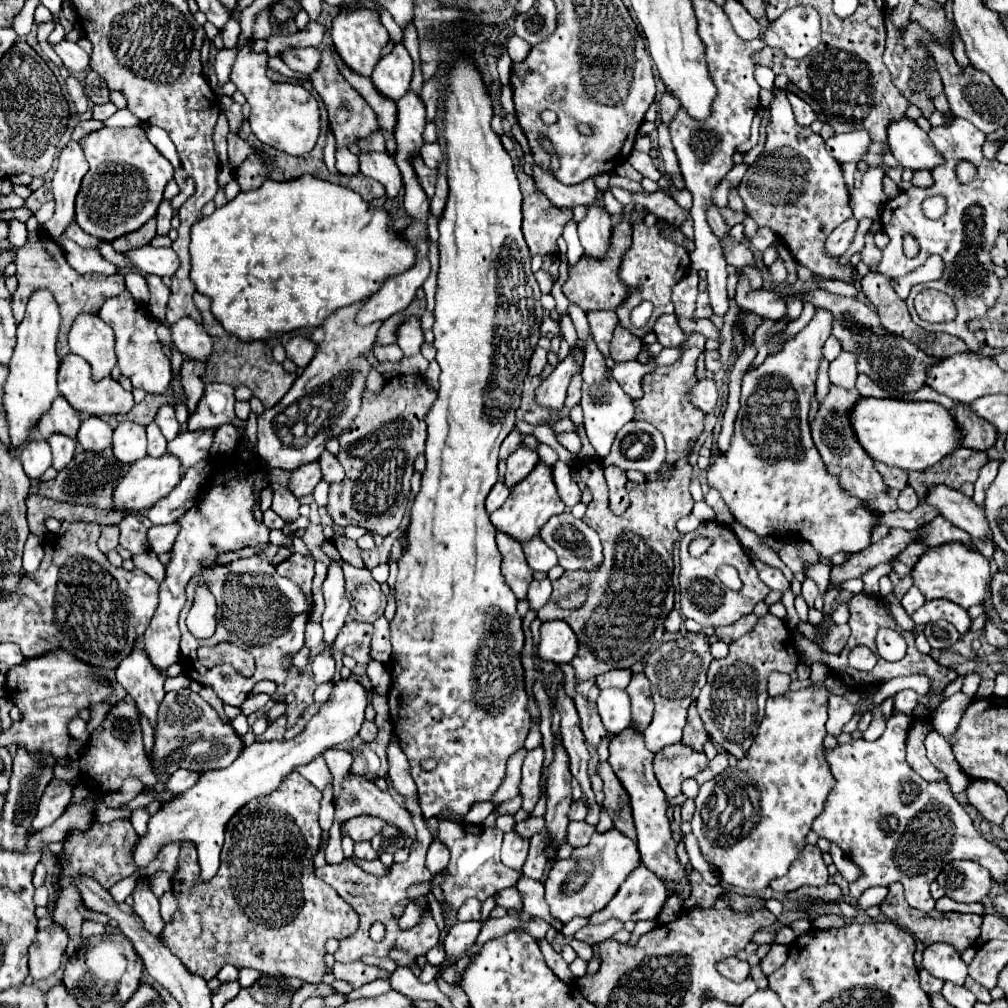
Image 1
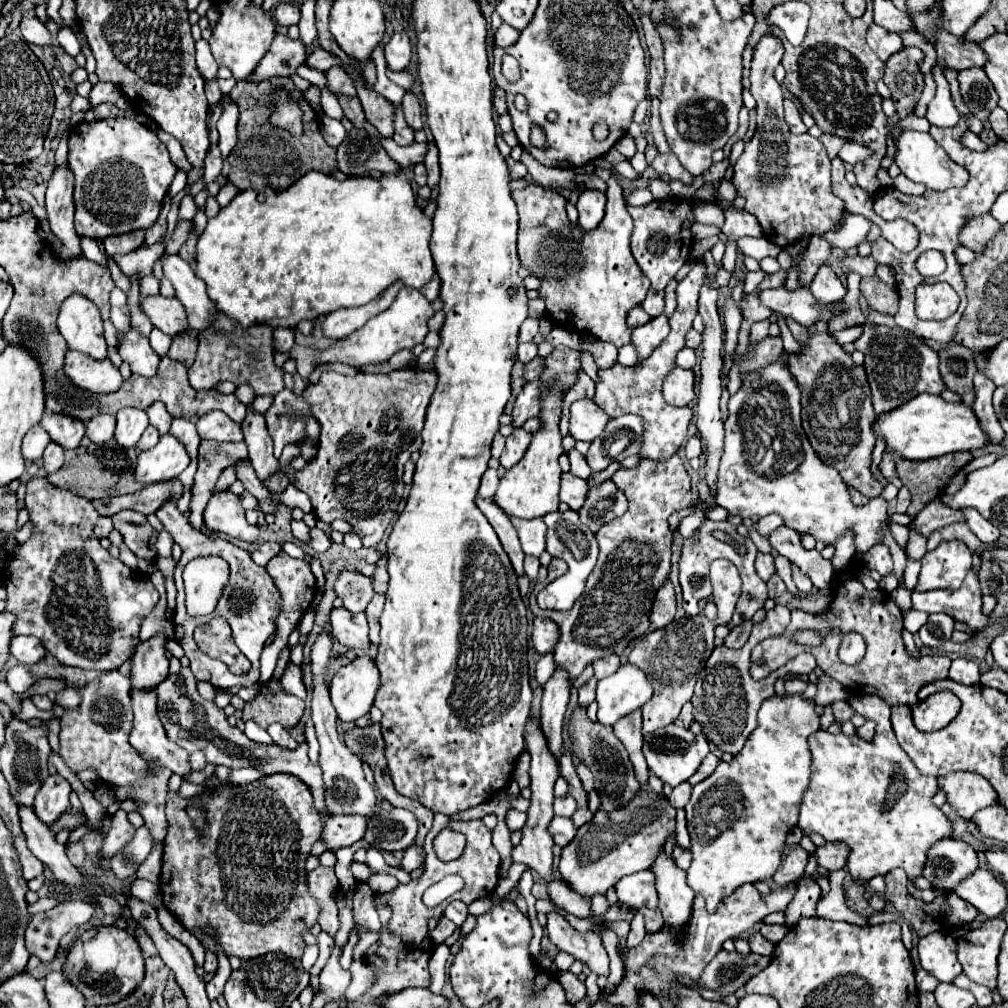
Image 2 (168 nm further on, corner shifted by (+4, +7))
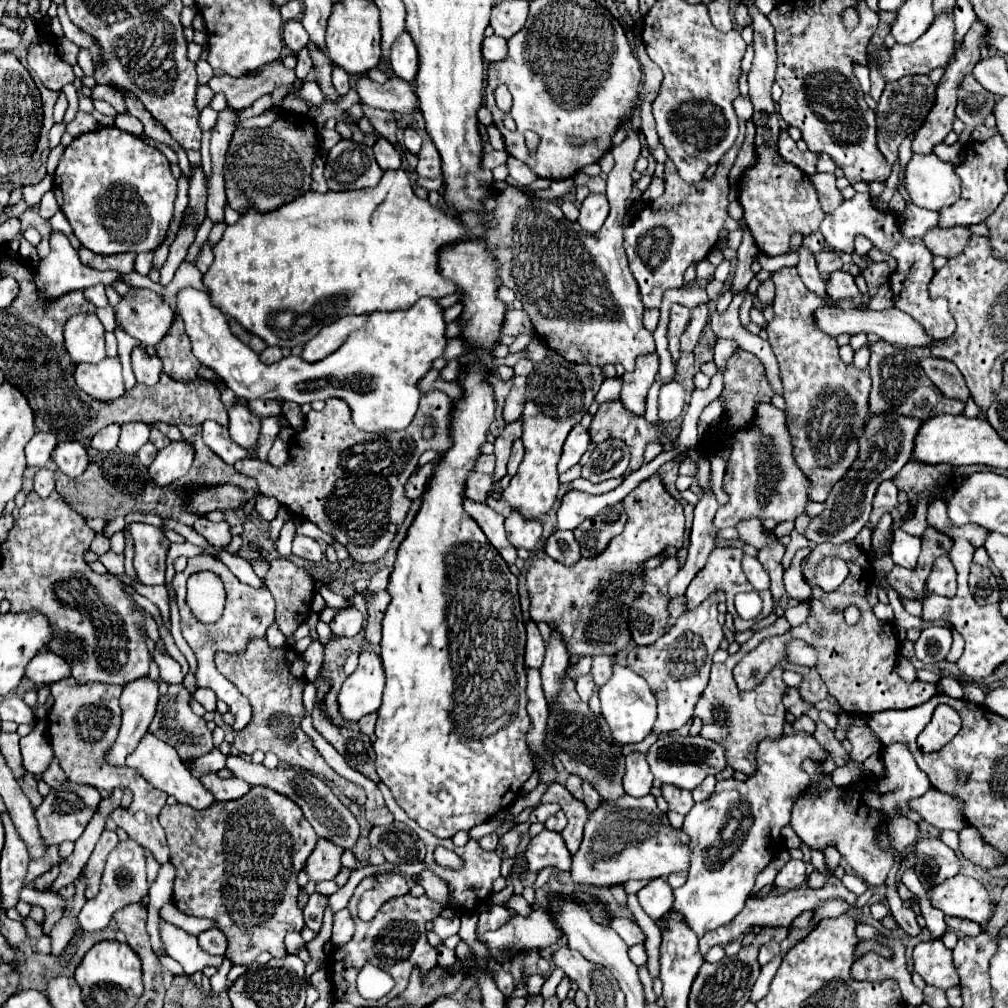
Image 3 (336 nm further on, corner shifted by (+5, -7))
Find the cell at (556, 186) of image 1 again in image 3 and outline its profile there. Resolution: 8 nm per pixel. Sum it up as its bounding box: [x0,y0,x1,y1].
[507,156,537,188]

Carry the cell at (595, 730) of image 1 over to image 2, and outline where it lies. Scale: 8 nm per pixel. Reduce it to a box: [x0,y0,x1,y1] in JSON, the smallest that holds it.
[578,676,598,706]

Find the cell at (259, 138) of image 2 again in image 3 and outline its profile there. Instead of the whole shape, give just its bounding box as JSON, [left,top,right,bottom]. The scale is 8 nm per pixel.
[225,112,317,214]

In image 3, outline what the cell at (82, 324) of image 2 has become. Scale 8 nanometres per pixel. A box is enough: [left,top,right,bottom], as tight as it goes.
[65,314,105,364]

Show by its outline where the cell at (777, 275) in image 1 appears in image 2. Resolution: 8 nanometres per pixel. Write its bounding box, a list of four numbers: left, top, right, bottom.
[744,270,764,294]

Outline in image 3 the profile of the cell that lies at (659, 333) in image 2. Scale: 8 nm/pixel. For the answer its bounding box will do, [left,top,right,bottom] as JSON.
[621,352,659,414]

